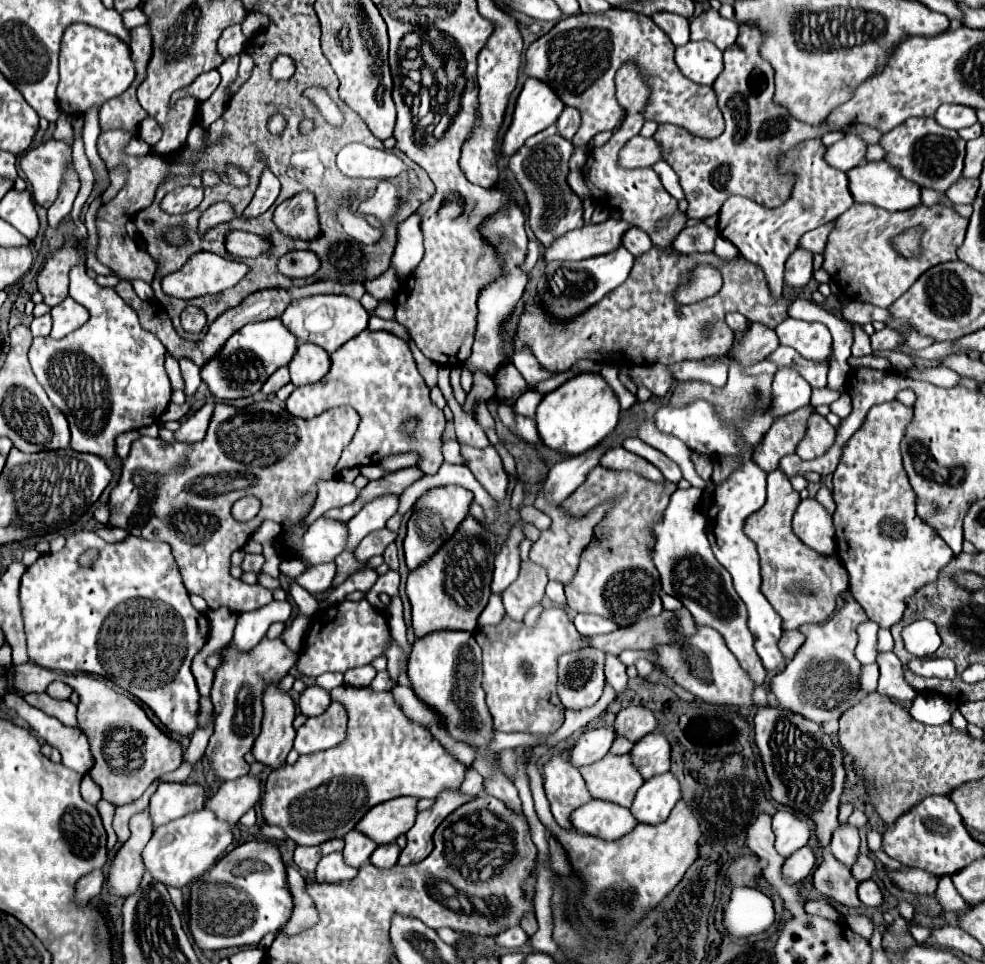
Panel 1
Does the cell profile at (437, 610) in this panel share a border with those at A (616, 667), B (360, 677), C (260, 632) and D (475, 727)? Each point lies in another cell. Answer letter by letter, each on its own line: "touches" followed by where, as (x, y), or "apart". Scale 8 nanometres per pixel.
A: apart
B: apart
C: apart
D: touches (447, 628)

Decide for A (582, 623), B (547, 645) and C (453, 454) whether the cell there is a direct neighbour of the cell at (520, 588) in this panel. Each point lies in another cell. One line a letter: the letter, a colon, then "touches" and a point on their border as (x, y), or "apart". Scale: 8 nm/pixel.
A: apart
B: touches (513, 619)
C: apart

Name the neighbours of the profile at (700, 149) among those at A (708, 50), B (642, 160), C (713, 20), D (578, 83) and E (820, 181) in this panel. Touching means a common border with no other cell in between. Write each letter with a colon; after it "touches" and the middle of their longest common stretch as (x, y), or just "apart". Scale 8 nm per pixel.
A: touches (722, 69)
B: touches (661, 146)
C: touches (735, 39)
D: touches (697, 135)
E: touches (778, 170)

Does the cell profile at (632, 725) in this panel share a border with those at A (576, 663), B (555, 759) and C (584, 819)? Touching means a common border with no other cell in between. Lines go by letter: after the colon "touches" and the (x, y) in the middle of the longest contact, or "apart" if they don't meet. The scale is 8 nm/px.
A: apart
B: apart
C: apart

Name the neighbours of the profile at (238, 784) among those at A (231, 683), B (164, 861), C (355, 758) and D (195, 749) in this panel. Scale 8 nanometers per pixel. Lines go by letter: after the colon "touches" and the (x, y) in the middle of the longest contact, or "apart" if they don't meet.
A: touches (237, 777)
B: touches (219, 817)
C: touches (262, 797)
D: apart

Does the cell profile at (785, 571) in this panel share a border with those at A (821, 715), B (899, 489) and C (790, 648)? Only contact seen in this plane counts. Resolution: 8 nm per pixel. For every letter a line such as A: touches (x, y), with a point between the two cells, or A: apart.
A: touches (818, 623)
B: touches (845, 569)
C: touches (790, 629)

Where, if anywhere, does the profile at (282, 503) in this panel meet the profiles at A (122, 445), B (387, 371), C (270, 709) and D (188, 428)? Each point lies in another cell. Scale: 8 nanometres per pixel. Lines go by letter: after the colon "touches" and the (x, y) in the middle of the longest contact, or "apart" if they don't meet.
A: touches (130, 448)
B: touches (325, 411)
C: apart
D: touches (206, 430)

